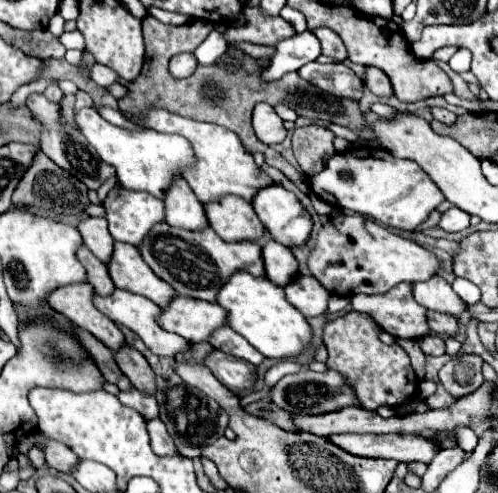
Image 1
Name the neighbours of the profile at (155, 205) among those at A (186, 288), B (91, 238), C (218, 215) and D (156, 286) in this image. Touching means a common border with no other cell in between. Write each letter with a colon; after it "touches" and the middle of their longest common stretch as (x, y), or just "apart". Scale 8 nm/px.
A: touches (148, 231)
B: touches (108, 228)
C: apart
D: touches (126, 243)

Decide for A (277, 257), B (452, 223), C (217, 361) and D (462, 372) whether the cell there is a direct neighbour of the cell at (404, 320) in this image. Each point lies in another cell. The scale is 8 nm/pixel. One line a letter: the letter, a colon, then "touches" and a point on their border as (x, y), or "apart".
A: apart
B: apart
C: apart
D: apart

